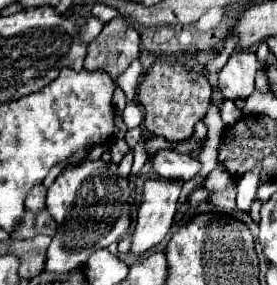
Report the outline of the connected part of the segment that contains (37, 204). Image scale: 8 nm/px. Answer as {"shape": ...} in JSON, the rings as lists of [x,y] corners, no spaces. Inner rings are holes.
{"shape":[[[36,185],[28,195],[26,195],[26,209],[30,211],[42,211],[44,209],[44,197],[46,197],[46,189],[44,185]]]}

